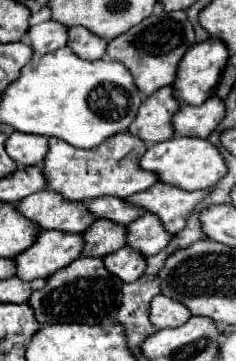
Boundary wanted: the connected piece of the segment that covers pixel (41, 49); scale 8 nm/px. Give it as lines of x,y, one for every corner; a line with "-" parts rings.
45,21
45,23
31,27
27,31
27,37
29,37
33,53
45,55
45,53
51,53
53,49
65,47
65,31
67,31
65,27
53,25
51,21

